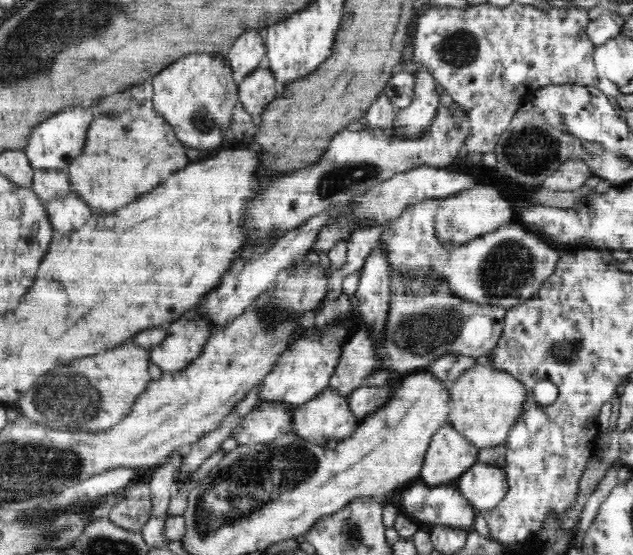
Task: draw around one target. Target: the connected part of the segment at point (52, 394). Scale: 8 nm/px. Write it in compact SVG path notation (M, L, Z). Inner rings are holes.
M128 341L107 352L93 352L59 364L19 398L19 413L44 428L87 434L107 432L131 413L134 403L147 390L151 382L149 361L149 351Z

